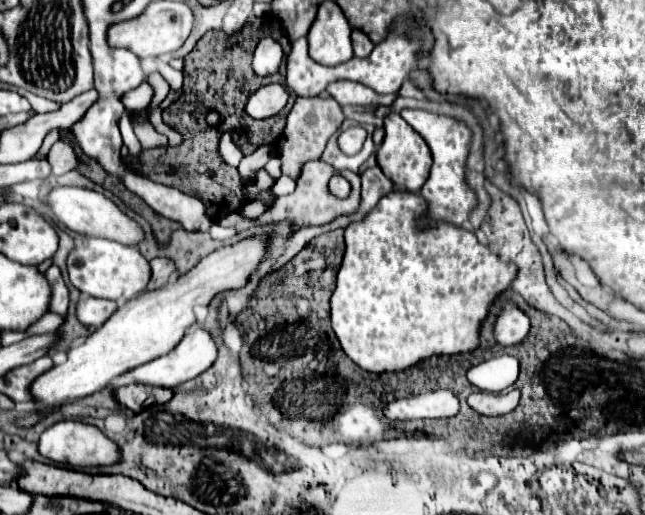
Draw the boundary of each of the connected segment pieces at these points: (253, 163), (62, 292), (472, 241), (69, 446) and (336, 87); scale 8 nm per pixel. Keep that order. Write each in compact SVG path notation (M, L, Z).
M272 145L260 146L251 155L243 157L237 167L239 174L252 182L256 182L258 170L263 168L273 155Z
M53 264L47 272L45 272L51 288L53 288L53 300L51 300L51 312L57 314L65 314L69 308L69 288L65 286L65 280L61 276L61 270Z
M393 190L365 220L345 228L347 250L331 296L331 324L345 354L367 372L399 372L429 356L473 352L489 308L517 276L513 264L489 260L489 246L483 246L471 230L445 220L431 220L427 226L425 208L419 192Z
M65 420L65 422L57 422L53 426L49 426L39 440L39 452L41 456L69 466L69 468L93 468L93 466L113 466L121 462L121 448L109 440L97 426L91 424L83 424L83 422L73 422L73 420Z
M333 82L327 92L341 106L389 106L396 99L395 94L377 94L371 88L357 82Z

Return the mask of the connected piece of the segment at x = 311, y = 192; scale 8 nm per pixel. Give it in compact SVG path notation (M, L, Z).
M313 160L313 162L307 162L301 170L301 176L297 180L297 188L293 194L279 197L275 200L273 206L264 212L259 220L251 220L243 217L238 212L232 212L227 216L220 218L220 224L226 227L237 228L239 232L243 230L249 230L251 226L265 226L265 224L277 224L279 220L285 220L285 218L291 218L295 220L297 228L305 228L305 226L313 226L313 224L325 224L325 222L331 222L333 218L341 216L341 214L351 214L357 210L357 190L353 188L351 196L347 200L339 200L335 198L329 190L327 190L327 182L329 178L335 174L335 170L325 164L323 160Z

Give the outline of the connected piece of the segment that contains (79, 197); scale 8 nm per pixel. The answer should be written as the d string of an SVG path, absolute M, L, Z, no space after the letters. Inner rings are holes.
M61 186L61 188L51 190L47 204L51 212L55 214L55 218L73 232L95 236L95 238L105 238L105 240L115 240L127 246L137 246L145 238L143 228L135 220L131 220L127 214L123 214L109 198L105 198L99 192L75 188L75 186Z

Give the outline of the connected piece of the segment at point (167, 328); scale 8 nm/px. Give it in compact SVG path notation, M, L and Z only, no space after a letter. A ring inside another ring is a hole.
M267 234L249 236L235 244L221 246L175 282L131 298L83 344L73 346L67 354L67 362L51 368L33 382L31 392L35 400L45 408L53 408L65 398L91 396L103 390L113 378L125 374L129 368L137 368L157 356L167 354L181 342L187 328L195 324L195 306L209 306L217 294L243 288L263 262L267 246Z

